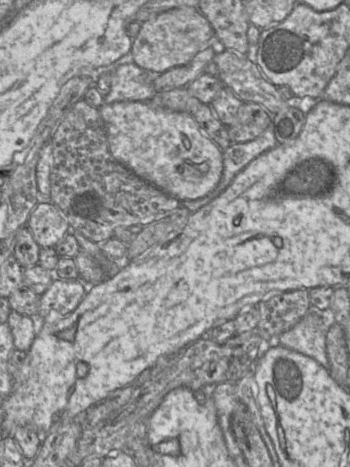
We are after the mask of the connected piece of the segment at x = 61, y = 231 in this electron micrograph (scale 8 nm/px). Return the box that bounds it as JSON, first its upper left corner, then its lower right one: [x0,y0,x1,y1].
[26,202,71,248]

